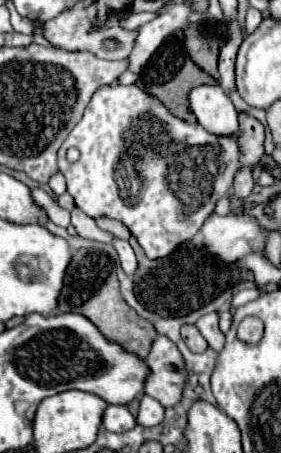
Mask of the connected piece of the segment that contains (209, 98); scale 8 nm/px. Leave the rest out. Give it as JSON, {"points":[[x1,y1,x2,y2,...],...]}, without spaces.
{"points":[[201,85,189,93,197,121,217,137,233,137,239,129,237,109,219,85]]}

